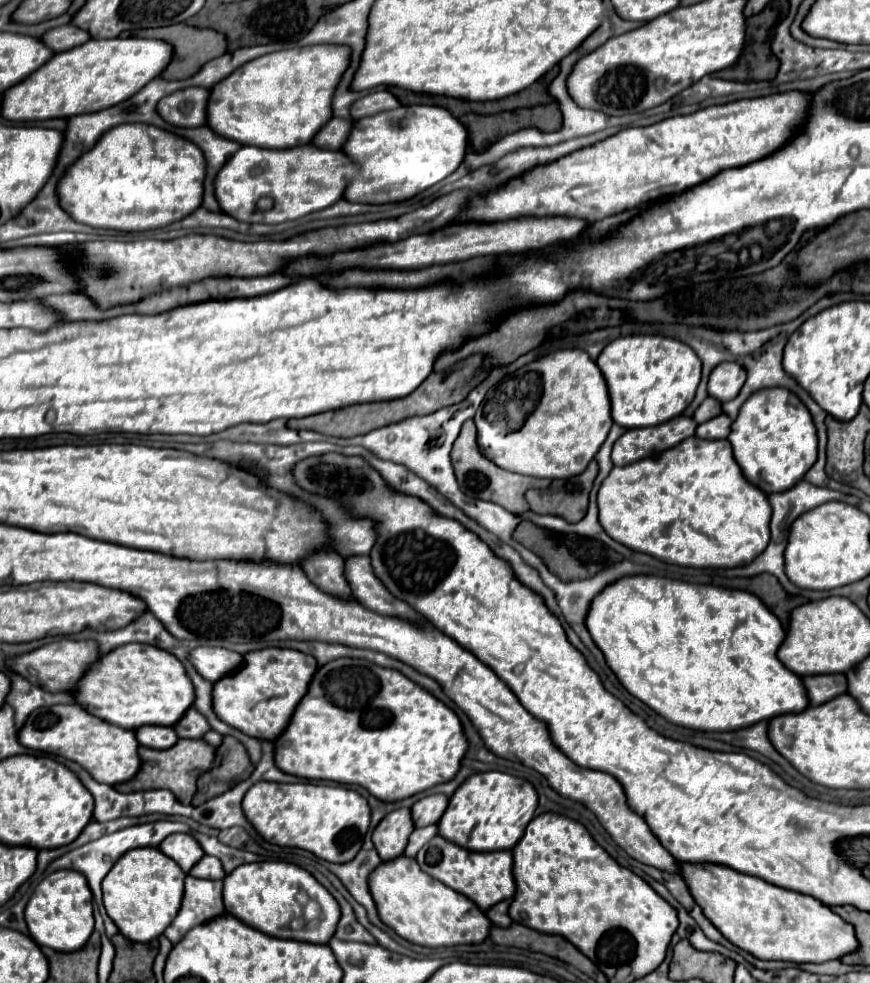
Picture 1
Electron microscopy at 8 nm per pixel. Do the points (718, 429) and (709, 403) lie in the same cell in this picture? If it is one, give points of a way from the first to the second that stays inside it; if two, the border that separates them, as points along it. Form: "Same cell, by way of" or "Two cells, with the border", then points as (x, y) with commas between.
Two cells, with the border (698, 424), (704, 423), (709, 419), (713, 419), (713, 417), (717, 417), (717, 415), (722, 415), (722, 413)

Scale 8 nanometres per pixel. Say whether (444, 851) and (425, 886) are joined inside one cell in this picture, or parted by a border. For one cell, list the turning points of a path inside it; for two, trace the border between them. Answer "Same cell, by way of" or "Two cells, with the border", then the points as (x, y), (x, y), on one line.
Two cells, with the border (415, 858), (419, 867), (427, 875), (430, 875), (437, 881), (441, 881), (441, 883), (454, 889), (457, 893), (465, 895), (465, 897)

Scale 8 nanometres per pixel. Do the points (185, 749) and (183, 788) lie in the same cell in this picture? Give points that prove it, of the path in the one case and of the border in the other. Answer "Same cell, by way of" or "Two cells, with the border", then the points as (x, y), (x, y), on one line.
Same cell, by way of (181, 768)

